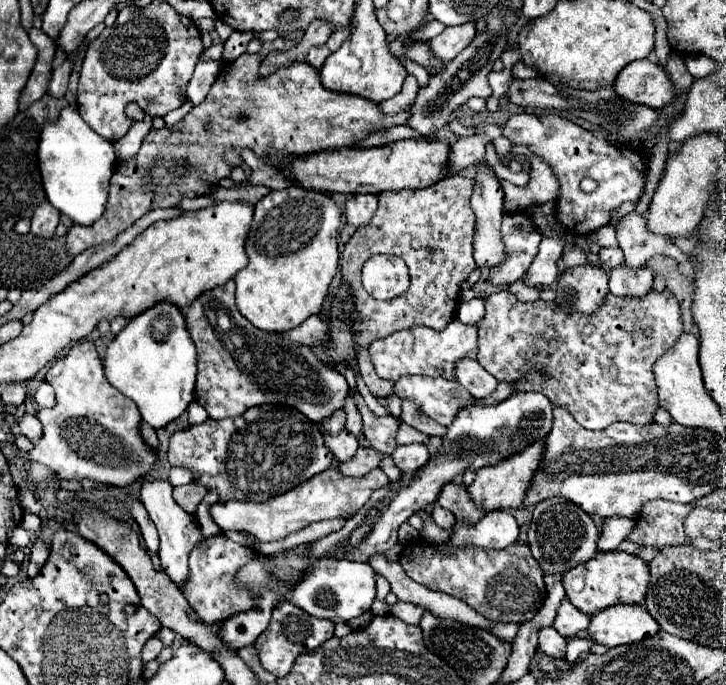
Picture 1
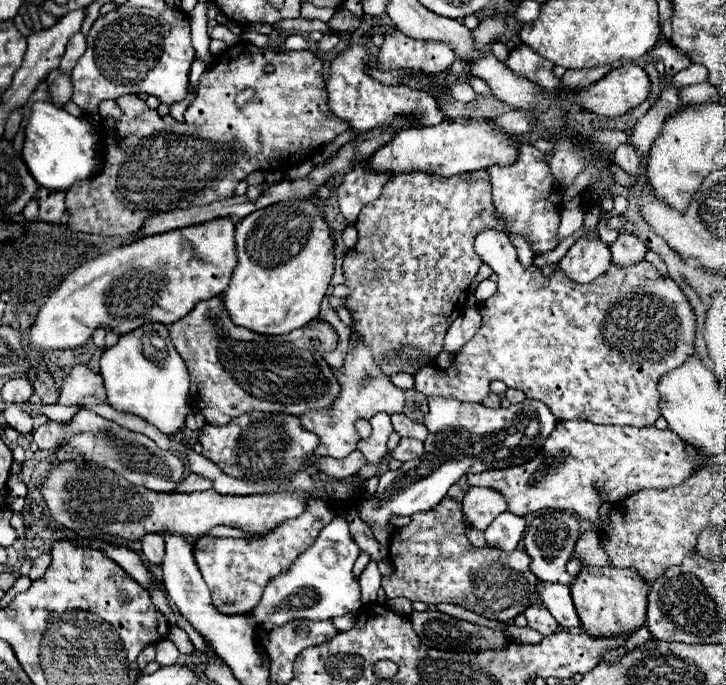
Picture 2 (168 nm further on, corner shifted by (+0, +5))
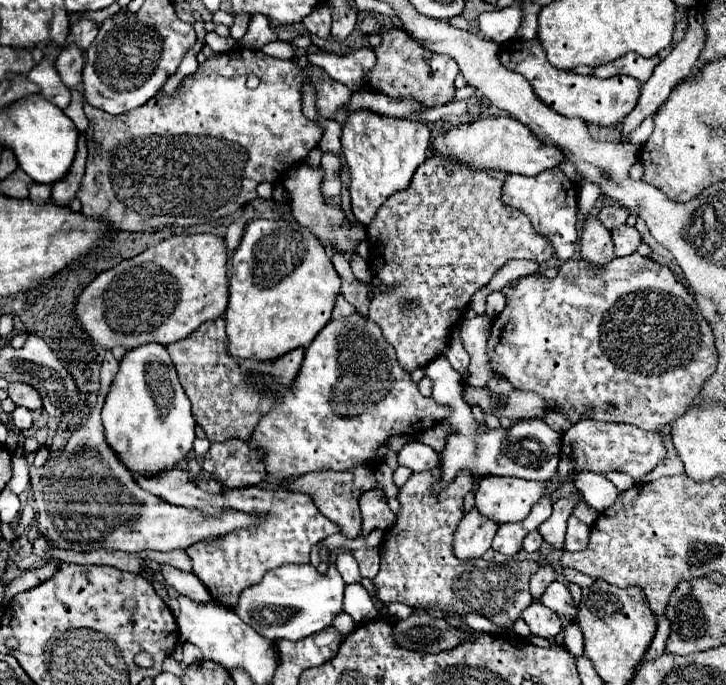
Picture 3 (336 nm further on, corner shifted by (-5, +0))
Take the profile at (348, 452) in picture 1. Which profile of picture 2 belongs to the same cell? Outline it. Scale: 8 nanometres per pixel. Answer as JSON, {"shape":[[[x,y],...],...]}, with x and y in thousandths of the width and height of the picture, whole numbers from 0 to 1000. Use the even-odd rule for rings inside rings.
{"shape":[[[488,482],[488,496],[490,496],[490,505],[482,514],[477,514],[474,534],[466,540],[457,537],[457,543],[471,566],[466,584],[460,584],[460,590],[455,596],[446,596],[444,601],[419,601],[416,607],[410,607],[416,613],[416,622],[441,639],[441,648],[433,657],[433,666],[477,669],[485,657],[490,657],[490,648],[496,642],[493,631],[488,625],[490,613],[496,613],[496,610],[507,613],[507,607],[515,607],[518,601],[532,601],[532,604],[556,601],[556,590],[559,590],[556,569],[545,566],[537,558],[537,549],[526,546],[510,508],[504,508],[496,499],[496,491],[490,482]]]}

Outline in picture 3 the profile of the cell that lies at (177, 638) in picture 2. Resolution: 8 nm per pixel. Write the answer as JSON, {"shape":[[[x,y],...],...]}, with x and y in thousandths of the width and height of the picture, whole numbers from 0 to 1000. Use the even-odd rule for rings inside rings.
{"shape":[[[252,939],[252,968],[255,971],[274,968],[277,962],[280,962],[280,956],[277,956],[277,950],[266,939]]]}

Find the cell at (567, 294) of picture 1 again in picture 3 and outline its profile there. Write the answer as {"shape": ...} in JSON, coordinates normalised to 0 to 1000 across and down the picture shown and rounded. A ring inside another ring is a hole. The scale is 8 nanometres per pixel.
{"shape":[[[811,317],[806,323],[798,355],[800,355],[798,361],[800,378],[806,378],[817,393],[825,393],[836,387],[842,378],[847,378],[847,361],[844,361],[842,340],[831,334],[831,328],[820,317]]]}

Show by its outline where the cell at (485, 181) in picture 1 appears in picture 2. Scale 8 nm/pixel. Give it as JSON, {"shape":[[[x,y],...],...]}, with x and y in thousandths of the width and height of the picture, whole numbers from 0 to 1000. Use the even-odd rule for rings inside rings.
{"shape":[[[672,336],[672,339],[661,339],[656,345],[653,353],[656,371],[664,377],[664,382],[669,382],[683,400],[686,400],[686,423],[678,435],[672,435],[667,444],[661,444],[661,458],[664,458],[664,479],[656,485],[656,491],[642,499],[642,505],[636,505],[636,511],[625,520],[625,531],[617,540],[609,540],[603,534],[584,534],[581,540],[576,540],[570,546],[570,569],[581,572],[584,578],[614,578],[614,581],[628,581],[636,587],[664,587],[675,569],[675,558],[680,555],[691,555],[700,566],[711,566],[719,569],[727,581],[738,581],[747,584],[749,590],[755,590],[758,601],[766,607],[766,613],[807,613],[807,616],[818,616],[818,619],[854,619],[854,622],[898,622],[904,616],[904,610],[909,610],[909,575],[906,575],[906,555],[939,534],[953,517],[959,517],[956,511],[956,482],[959,482],[959,461],[950,450],[950,441],[945,438],[942,426],[934,420],[934,415],[920,406],[912,403],[895,382],[882,380],[879,385],[871,385],[868,391],[851,391],[851,385],[843,382],[843,388],[835,394],[835,400],[824,403],[821,409],[815,409],[813,415],[791,415],[782,403],[777,403],[777,397],[771,391],[763,394],[763,400],[758,406],[749,406],[747,397],[733,388],[725,391],[713,382],[708,359],[702,356],[700,345],[683,336]]]}

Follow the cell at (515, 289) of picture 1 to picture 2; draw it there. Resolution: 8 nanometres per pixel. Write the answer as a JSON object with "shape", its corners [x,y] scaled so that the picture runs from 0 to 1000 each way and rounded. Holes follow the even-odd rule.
{"shape":[[[661,248],[661,251],[650,251],[650,254],[634,254],[634,257],[625,257],[625,260],[606,260],[606,257],[592,257],[592,254],[581,254],[581,251],[562,251],[562,254],[548,254],[548,257],[540,257],[540,260],[537,260],[537,263],[534,263],[534,269],[529,269],[529,277],[526,277],[526,283],[523,283],[523,286],[521,286],[521,292],[515,292],[515,295],[510,295],[510,298],[504,298],[504,301],[501,301],[501,304],[499,304],[499,309],[496,309],[496,315],[493,315],[493,321],[490,321],[490,336],[493,336],[493,356],[490,356],[490,359],[488,359],[488,362],[485,362],[485,365],[479,365],[479,368],[477,368],[477,374],[474,374],[474,388],[471,388],[471,391],[474,391],[474,406],[477,406],[477,418],[479,418],[479,420],[482,420],[482,423],[485,423],[485,432],[482,432],[482,435],[477,435],[477,444],[479,444],[479,450],[482,450],[482,453],[485,453],[485,455],[488,455],[488,479],[490,479],[490,482],[493,482],[493,485],[496,485],[496,491],[499,491],[499,499],[501,499],[501,502],[507,502],[507,505],[510,505],[510,511],[512,511],[512,514],[515,514],[515,523],[518,523],[518,528],[521,528],[521,534],[523,534],[523,537],[526,537],[526,543],[529,543],[529,546],[534,546],[534,549],[540,549],[540,546],[545,546],[545,543],[559,543],[559,546],[570,546],[570,543],[573,543],[573,540],[576,540],[576,537],[581,537],[581,534],[587,534],[587,531],[590,531],[590,534],[592,534],[592,531],[598,531],[598,528],[601,528],[601,523],[603,523],[603,514],[609,514],[609,502],[612,502],[612,491],[614,491],[614,479],[617,479],[617,476],[620,476],[620,473],[623,473],[623,467],[628,467],[628,464],[631,464],[631,461],[634,461],[634,458],[636,458],[636,455],[639,455],[639,453],[642,453],[642,426],[645,426],[645,418],[647,418],[647,412],[650,412],[650,406],[653,406],[653,403],[656,403],[656,397],[658,397],[658,391],[661,391],[661,385],[664,385],[664,382],[661,382],[661,374],[658,374],[658,371],[656,371],[656,368],[653,368],[653,347],[656,347],[656,342],[658,342],[658,339],[664,339],[664,336],[675,336],[675,333],[680,333],[680,336],[691,336],[691,339],[694,339],[694,342],[697,342],[697,345],[700,345],[700,347],[702,347],[702,353],[705,353],[705,356],[708,356],[708,362],[711,362],[711,368],[713,368],[713,380],[716,380],[716,382],[719,382],[719,385],[722,385],[722,388],[730,388],[730,385],[733,385],[733,377],[736,377],[736,368],[733,368],[733,362],[730,362],[730,356],[727,356],[727,353],[725,353],[725,350],[722,350],[722,345],[713,345],[713,342],[708,342],[708,339],[702,339],[702,333],[700,333],[700,327],[697,327],[697,321],[694,321],[694,318],[691,318],[691,315],[686,315],[686,309],[683,309],[683,304],[680,304],[680,298],[678,298],[678,280],[675,280],[675,257],[672,257],[672,251],[669,251],[669,248]],[[556,505],[565,505],[565,508],[576,508],[576,511],[579,511],[579,514],[581,514],[581,517],[584,517],[584,520],[587,520],[587,531],[576,531],[576,526],[565,526],[565,520],[559,520],[559,517],[556,517],[556,514],[554,514],[554,508],[556,508]]]}

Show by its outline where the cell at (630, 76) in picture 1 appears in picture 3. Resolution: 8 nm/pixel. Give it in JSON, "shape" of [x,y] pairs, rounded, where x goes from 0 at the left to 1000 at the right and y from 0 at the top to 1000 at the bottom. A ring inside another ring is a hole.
{"shape":[[[704,57],[693,63],[687,74],[687,89],[698,101],[718,107],[734,124],[740,142],[751,147],[767,165],[778,171],[800,171],[809,180],[820,180],[825,185],[853,182],[875,159],[880,147],[883,121],[877,115],[864,112],[864,109],[847,109],[842,115],[822,115],[811,109],[806,112],[806,109],[792,109],[787,104],[773,104],[753,89],[748,69],[740,57],[731,57],[731,60]]]}

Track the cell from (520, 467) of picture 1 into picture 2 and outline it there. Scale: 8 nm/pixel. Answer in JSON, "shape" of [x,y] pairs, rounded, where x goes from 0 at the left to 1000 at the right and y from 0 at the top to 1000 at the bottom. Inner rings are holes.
{"shape":[[[650,709],[639,730],[636,730],[636,747],[639,762],[653,774],[669,774],[675,762],[697,745],[697,730],[689,718],[678,712],[656,712]]]}

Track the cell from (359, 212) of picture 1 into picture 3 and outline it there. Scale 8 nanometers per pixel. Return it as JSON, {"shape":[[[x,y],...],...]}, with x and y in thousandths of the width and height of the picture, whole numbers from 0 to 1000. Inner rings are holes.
{"shape":[[[508,159],[481,162],[470,188],[472,226],[483,253],[481,282],[486,314],[497,328],[508,328],[519,302],[544,279],[563,270],[572,247],[588,232],[594,191],[580,177],[533,171]]]}

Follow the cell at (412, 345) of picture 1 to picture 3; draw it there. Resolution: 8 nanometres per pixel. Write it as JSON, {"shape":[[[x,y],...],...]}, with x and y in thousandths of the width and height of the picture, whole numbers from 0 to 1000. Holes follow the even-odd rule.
{"shape":[[[654,460],[635,472],[632,492],[638,498],[640,512],[646,515],[653,530],[653,543],[635,546],[638,559],[663,565],[671,562],[676,553],[676,539],[671,539],[671,492],[676,486],[676,463],[674,460]]]}

